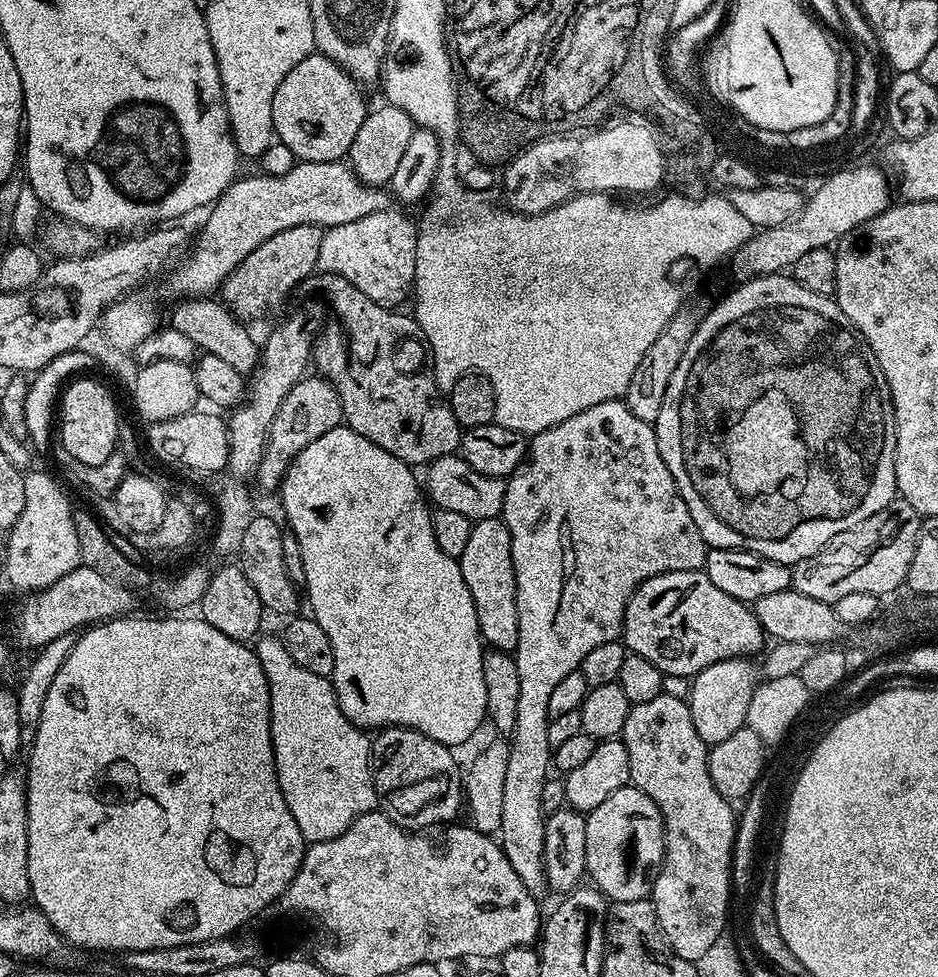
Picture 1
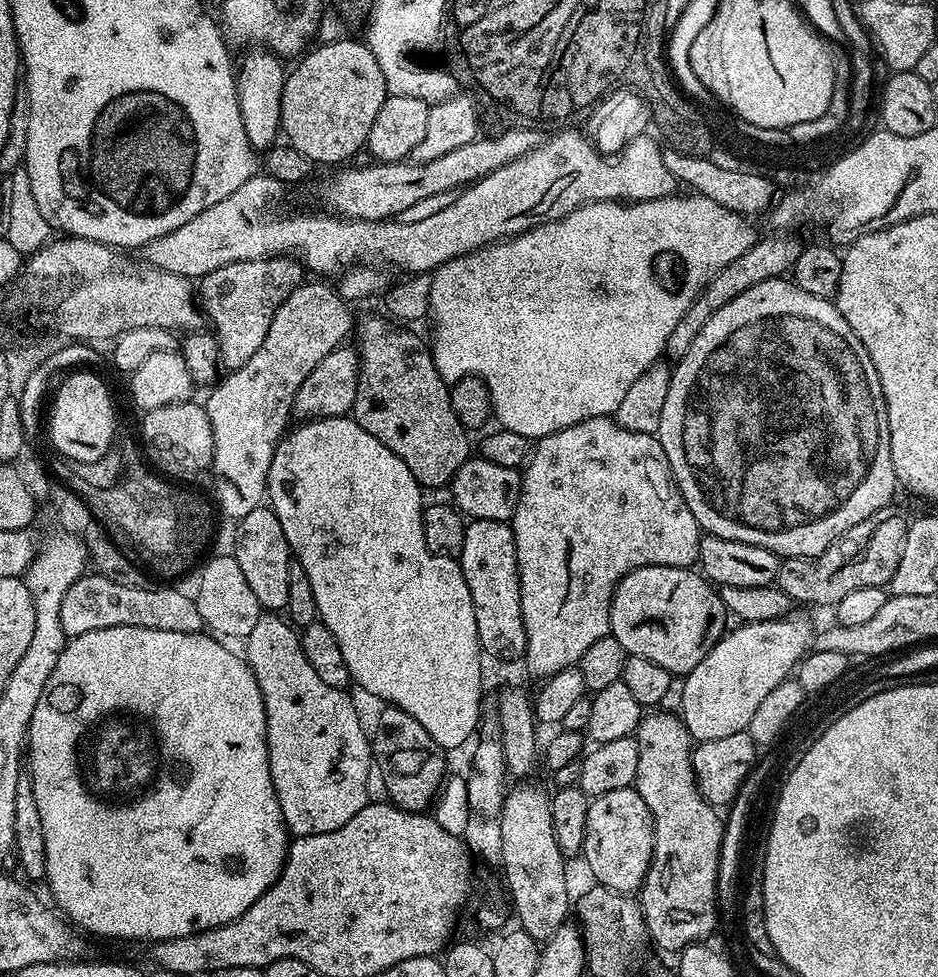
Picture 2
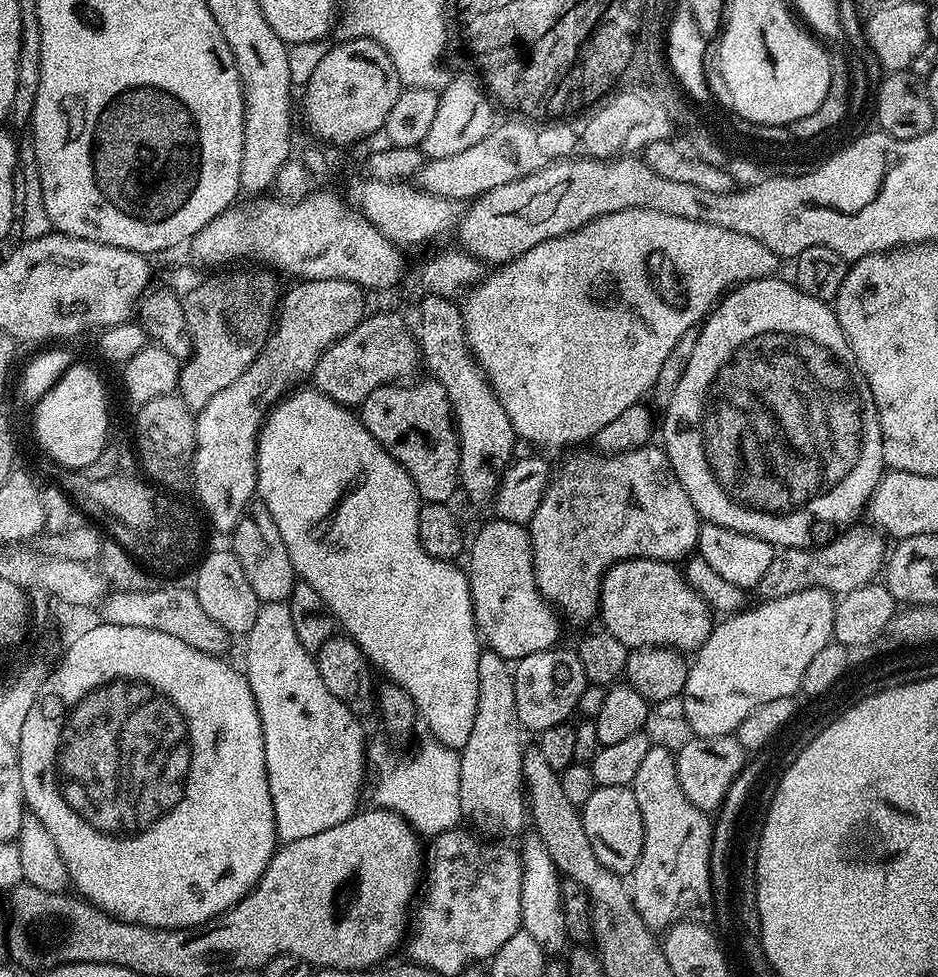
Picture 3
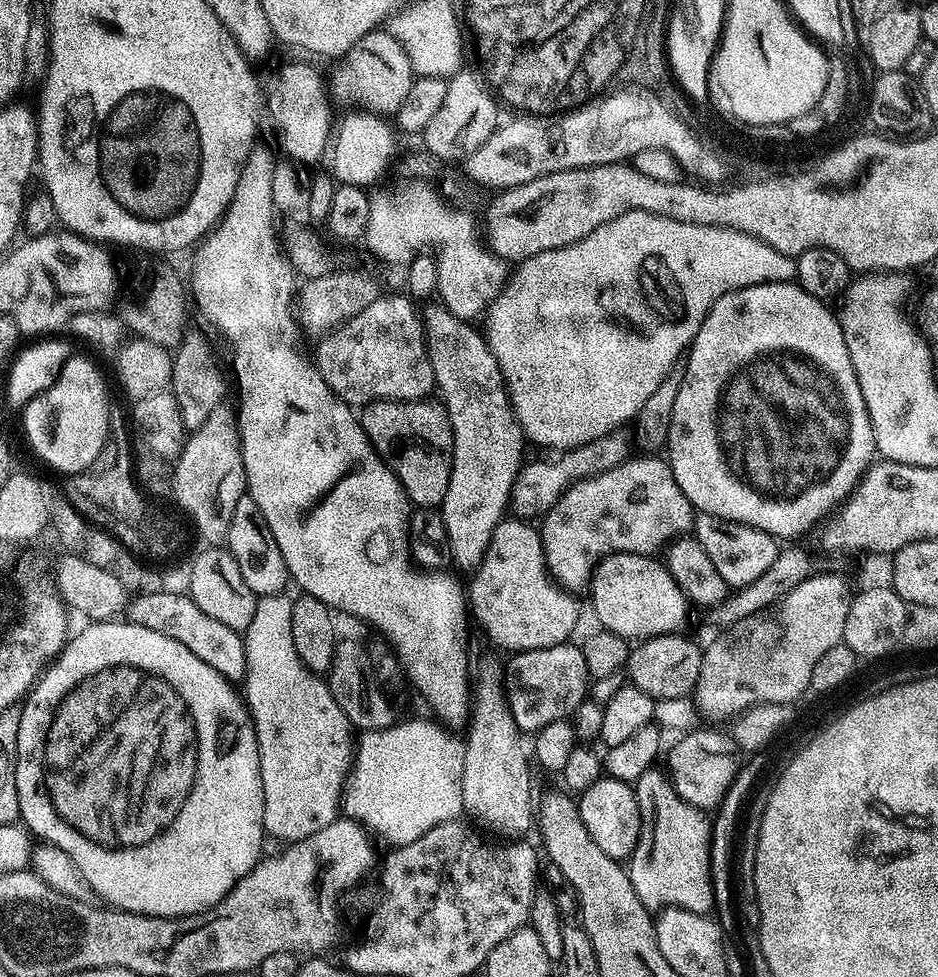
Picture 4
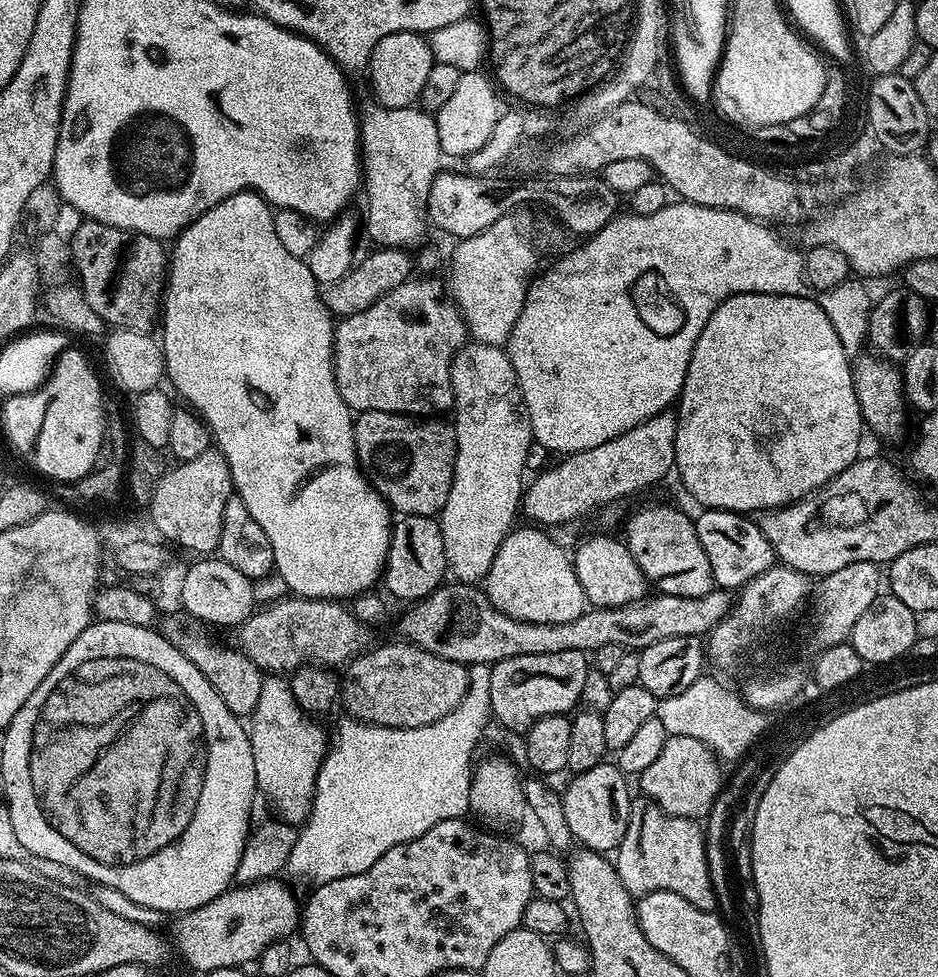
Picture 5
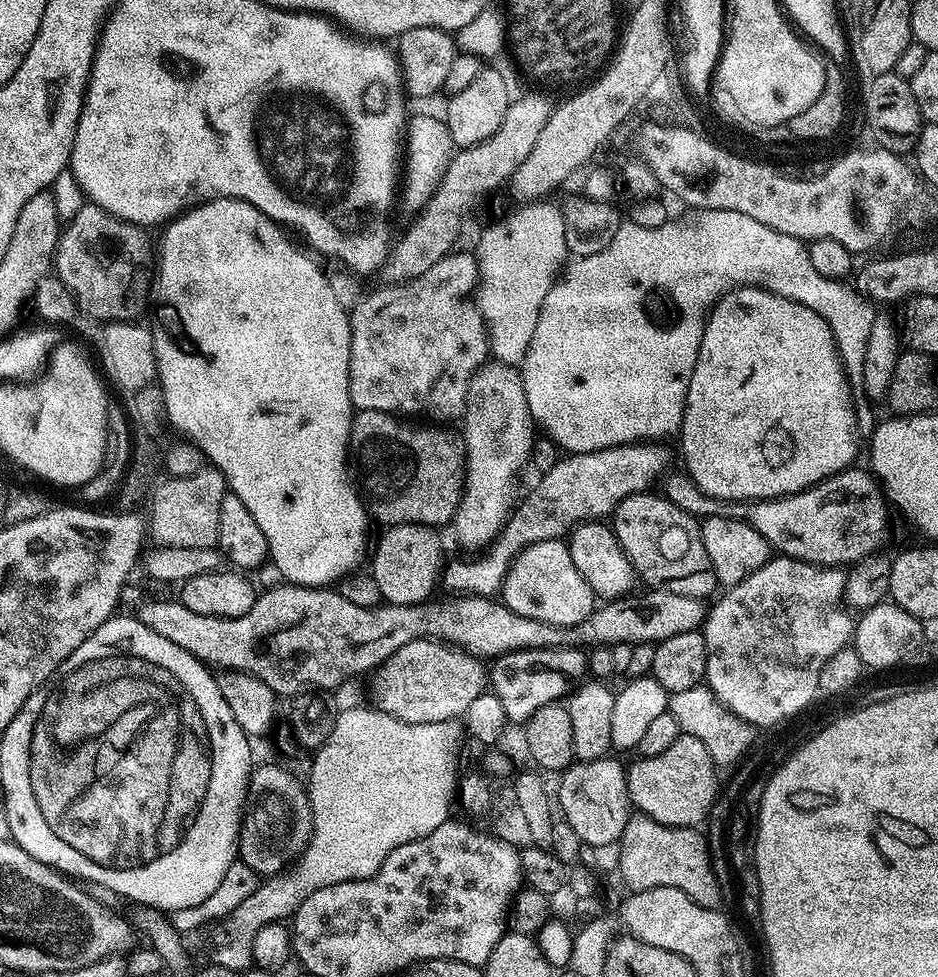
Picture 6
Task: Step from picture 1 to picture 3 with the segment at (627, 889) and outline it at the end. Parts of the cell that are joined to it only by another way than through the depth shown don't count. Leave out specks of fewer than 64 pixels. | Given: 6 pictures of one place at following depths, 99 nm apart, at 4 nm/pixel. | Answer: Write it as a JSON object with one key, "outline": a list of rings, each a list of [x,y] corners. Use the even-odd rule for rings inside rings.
{"outline":[[[627,784],[598,786],[582,805],[580,820],[584,824],[586,838],[590,838],[590,846],[594,846],[598,862],[602,862],[602,866],[606,866],[611,872],[631,873],[642,854],[644,841],[642,810],[638,810],[638,798],[634,798],[631,787]]]}

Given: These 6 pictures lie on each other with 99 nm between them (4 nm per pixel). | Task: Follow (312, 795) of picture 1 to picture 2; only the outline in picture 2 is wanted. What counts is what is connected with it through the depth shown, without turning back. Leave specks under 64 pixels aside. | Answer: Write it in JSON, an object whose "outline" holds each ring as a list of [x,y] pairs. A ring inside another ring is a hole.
{"outline":[[[262,614],[242,647],[246,663],[262,690],[270,778],[274,782],[274,794],[282,810],[284,825],[293,837],[330,834],[330,830],[346,826],[346,822],[350,822],[350,818],[370,802],[368,771],[371,773],[374,768],[370,736],[366,728],[364,732],[355,702],[347,696],[349,693],[345,689],[326,686],[326,682],[318,678],[314,666],[306,662],[306,654],[300,645],[300,632],[283,615]]]}

